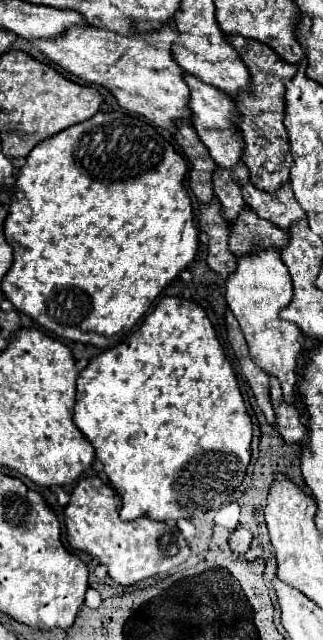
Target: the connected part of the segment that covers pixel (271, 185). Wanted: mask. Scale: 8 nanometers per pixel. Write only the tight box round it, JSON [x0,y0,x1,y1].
[228,36,298,192]

